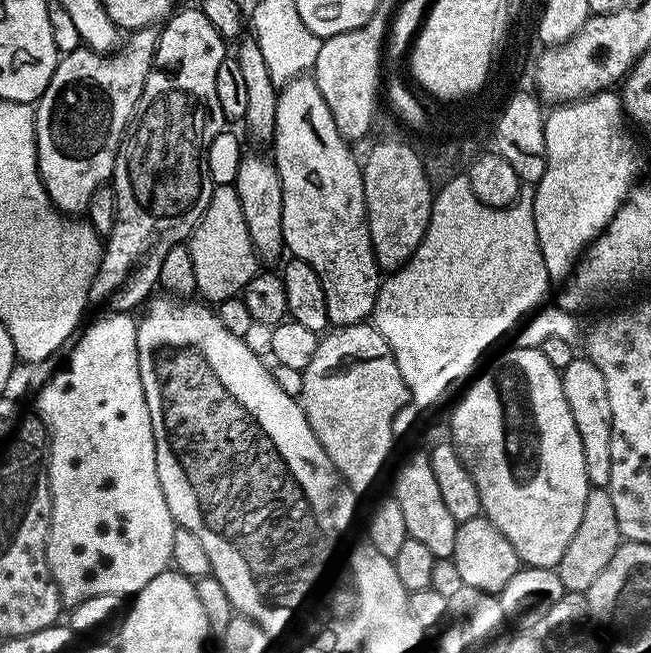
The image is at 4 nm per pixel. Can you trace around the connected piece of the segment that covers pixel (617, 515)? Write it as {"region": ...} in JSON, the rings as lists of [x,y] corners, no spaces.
{"region":[[[596,486],[593,487],[590,498],[589,517],[586,518],[585,529],[574,542],[574,550],[570,550],[570,556],[566,558],[562,575],[569,593],[587,597],[598,586],[602,580],[602,574],[614,566],[614,558],[629,543],[630,537],[626,530],[626,517],[622,514],[622,502],[618,502],[618,494],[615,487]]]}

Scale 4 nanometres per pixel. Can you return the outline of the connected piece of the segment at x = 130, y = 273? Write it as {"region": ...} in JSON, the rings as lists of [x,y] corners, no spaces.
{"region":[[[199,7],[173,11],[164,26],[158,32],[154,67],[146,78],[128,129],[120,139],[110,181],[110,187],[116,193],[116,221],[112,231],[107,233],[100,268],[92,279],[88,295],[92,302],[109,300],[116,310],[132,310],[128,308],[143,305],[153,295],[152,287],[155,289],[159,285],[159,271],[166,254],[174,246],[185,243],[196,229],[197,213],[184,213],[184,208],[207,208],[214,187],[208,169],[208,144],[224,124],[216,83],[218,66],[222,66],[226,58],[226,40]]]}

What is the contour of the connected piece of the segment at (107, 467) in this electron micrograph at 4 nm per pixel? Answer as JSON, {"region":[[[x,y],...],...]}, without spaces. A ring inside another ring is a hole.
{"region":[[[128,314],[112,315],[116,316],[104,316],[101,320],[94,321],[88,329],[85,327],[75,337],[74,343],[67,349],[68,361],[37,390],[34,405],[36,415],[44,421],[45,429],[50,433],[50,443],[46,448],[48,489],[52,491],[52,523],[48,526],[48,569],[52,581],[56,583],[56,589],[60,591],[61,601],[68,606],[86,602],[86,598],[98,598],[98,594],[114,594],[121,598],[135,597],[136,593],[144,589],[146,582],[158,578],[158,574],[169,571],[174,532],[178,527],[170,514],[170,506],[166,506],[166,494],[162,494],[162,486],[158,482],[154,430],[138,366],[137,321],[131,320],[128,317],[131,315]]]}

